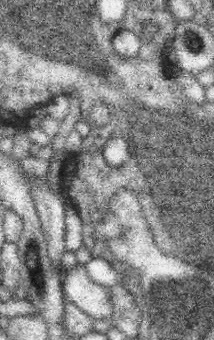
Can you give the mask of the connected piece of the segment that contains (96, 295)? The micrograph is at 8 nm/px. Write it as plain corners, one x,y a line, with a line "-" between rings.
84,265
65,271
62,279
65,302
72,303
95,321
111,318
114,308
111,289
92,281

